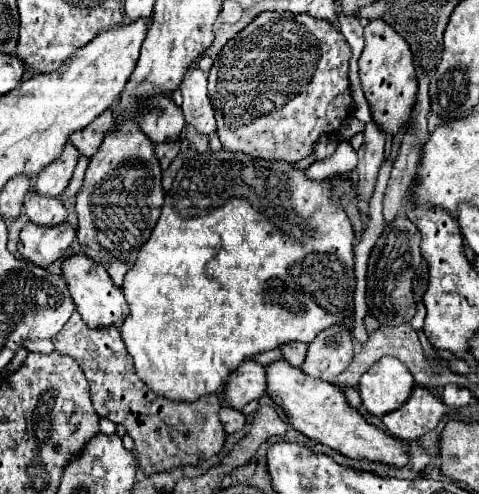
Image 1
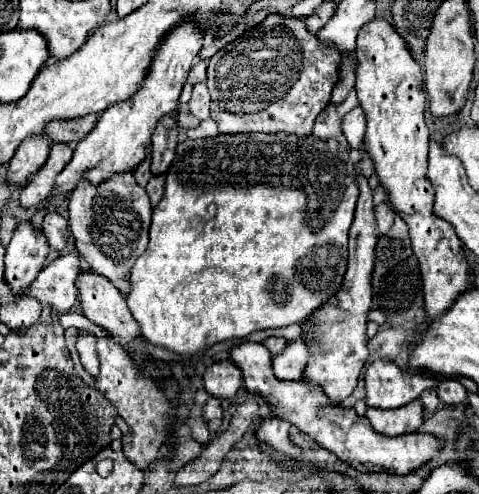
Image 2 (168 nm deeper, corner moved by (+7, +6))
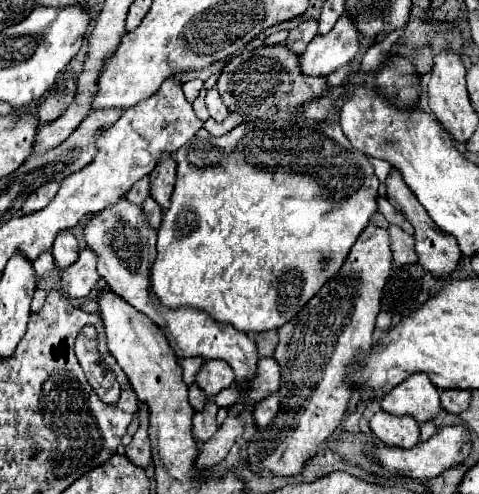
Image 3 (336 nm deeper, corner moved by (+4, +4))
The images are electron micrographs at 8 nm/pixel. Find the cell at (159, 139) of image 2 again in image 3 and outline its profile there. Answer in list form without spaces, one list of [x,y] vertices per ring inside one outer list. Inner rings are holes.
[[[160,158],[156,170],[150,174],[150,196],[160,204],[162,212],[166,212],[170,206],[174,178],[176,178],[176,162],[172,158]]]

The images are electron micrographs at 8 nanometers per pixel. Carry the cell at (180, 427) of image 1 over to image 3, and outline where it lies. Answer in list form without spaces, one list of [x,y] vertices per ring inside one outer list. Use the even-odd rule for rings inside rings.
[[[140,404],[140,420],[142,420],[140,428],[134,434],[132,444],[126,446],[126,458],[140,468],[146,468],[152,458],[152,450],[150,450],[150,438],[148,438],[148,410],[142,404]]]

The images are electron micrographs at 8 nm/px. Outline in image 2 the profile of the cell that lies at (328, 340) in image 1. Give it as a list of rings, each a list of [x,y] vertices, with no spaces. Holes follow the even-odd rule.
[[[303,338],[293,340],[281,354],[273,356],[275,376],[281,380],[299,380],[311,358],[311,346]]]

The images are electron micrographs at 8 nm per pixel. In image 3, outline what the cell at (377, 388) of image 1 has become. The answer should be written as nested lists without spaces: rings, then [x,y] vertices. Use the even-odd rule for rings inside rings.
[[[412,374],[392,394],[386,394],[380,404],[388,414],[412,416],[418,424],[436,420],[442,412],[440,394],[426,374]]]

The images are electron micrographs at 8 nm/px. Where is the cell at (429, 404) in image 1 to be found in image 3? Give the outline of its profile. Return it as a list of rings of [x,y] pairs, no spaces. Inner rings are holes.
[[[384,410],[370,418],[370,430],[384,446],[412,448],[418,444],[418,422],[408,416],[392,416]]]

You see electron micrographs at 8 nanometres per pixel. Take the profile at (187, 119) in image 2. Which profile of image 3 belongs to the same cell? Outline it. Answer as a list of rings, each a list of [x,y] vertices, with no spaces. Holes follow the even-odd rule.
[[[202,88],[200,90],[200,96],[194,100],[194,112],[196,112],[196,116],[200,116],[202,120],[208,120],[210,118],[210,114],[208,114],[208,108],[206,108],[206,102],[204,102],[204,98],[206,98],[206,88]]]

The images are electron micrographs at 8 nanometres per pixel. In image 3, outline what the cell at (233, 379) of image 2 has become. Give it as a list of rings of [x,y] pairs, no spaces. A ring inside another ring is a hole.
[[[204,360],[200,372],[196,374],[196,384],[204,390],[206,396],[216,396],[220,390],[232,386],[234,372],[222,360]]]

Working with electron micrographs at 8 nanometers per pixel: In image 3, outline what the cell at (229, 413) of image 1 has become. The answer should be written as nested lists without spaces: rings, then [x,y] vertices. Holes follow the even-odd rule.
[[[206,402],[206,406],[202,410],[194,412],[194,418],[192,418],[194,440],[206,442],[206,440],[210,440],[214,436],[214,432],[218,430],[216,412],[218,412],[218,406],[212,404],[212,402]]]

